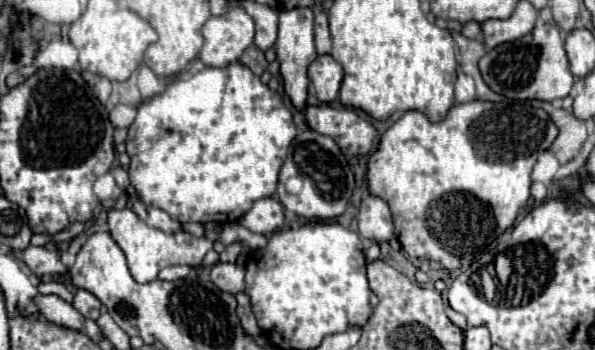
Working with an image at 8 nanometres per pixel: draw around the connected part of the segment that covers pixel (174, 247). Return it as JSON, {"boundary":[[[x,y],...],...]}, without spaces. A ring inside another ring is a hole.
{"boundary":[[[130,208],[124,210],[110,210],[108,212],[108,230],[116,244],[122,248],[128,260],[128,268],[136,282],[152,282],[156,280],[158,272],[172,264],[186,264],[196,266],[202,264],[206,252],[212,248],[212,242],[208,238],[196,238],[188,232],[176,232],[176,234],[164,234],[158,228],[148,226],[144,220],[138,218],[138,214]]]}

